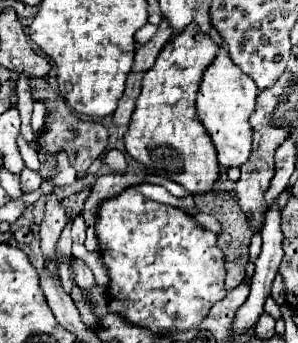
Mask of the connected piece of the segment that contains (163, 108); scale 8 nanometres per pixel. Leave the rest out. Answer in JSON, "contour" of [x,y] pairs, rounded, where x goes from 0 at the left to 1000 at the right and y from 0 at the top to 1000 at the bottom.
{"contour":[[[634,70],[607,99],[567,117],[527,163],[520,192],[480,222],[473,274],[460,286],[433,379],[413,402],[419,437],[440,461],[480,478],[500,507],[554,513],[607,536],[634,554],[634,566],[681,566],[681,554],[708,554],[735,519],[721,426],[654,327],[668,239],[688,198],[721,169],[728,140],[735,128],[708,105],[668,93],[654,70]]]}

